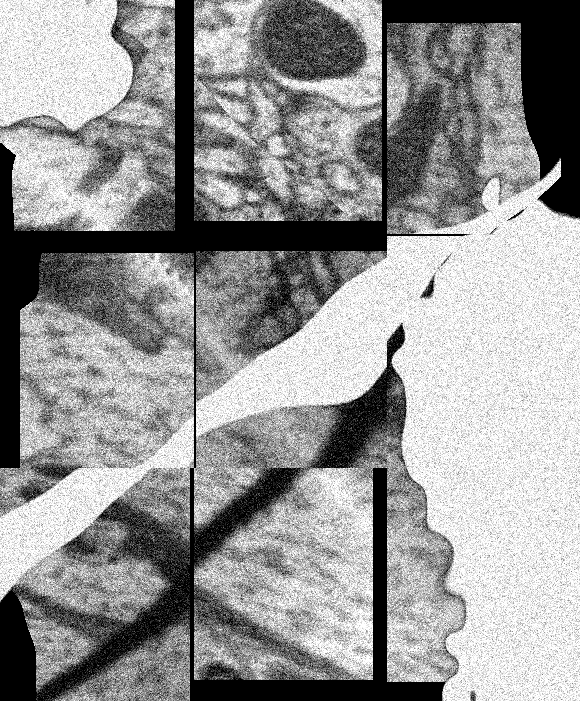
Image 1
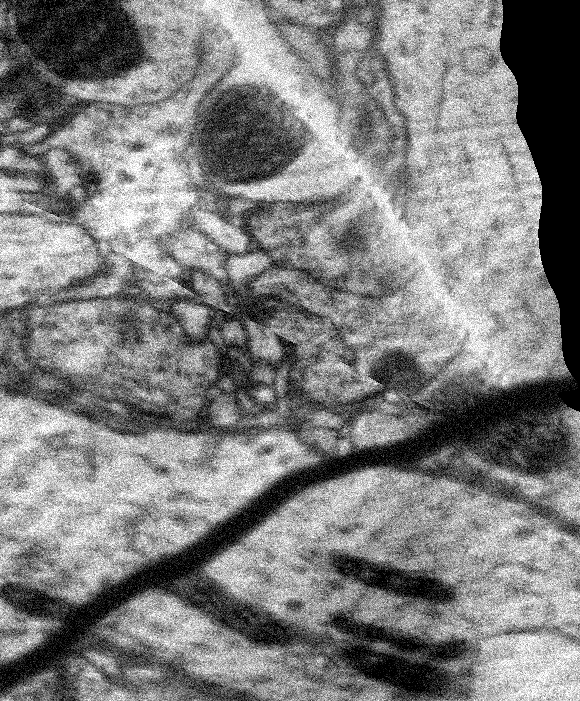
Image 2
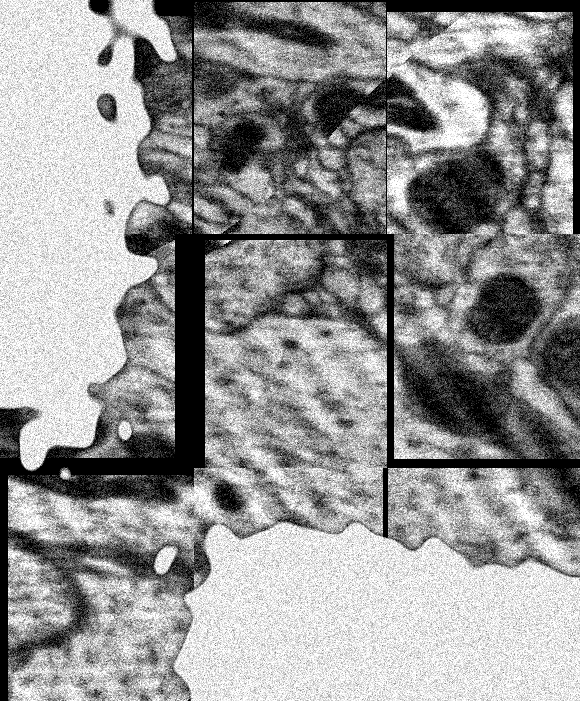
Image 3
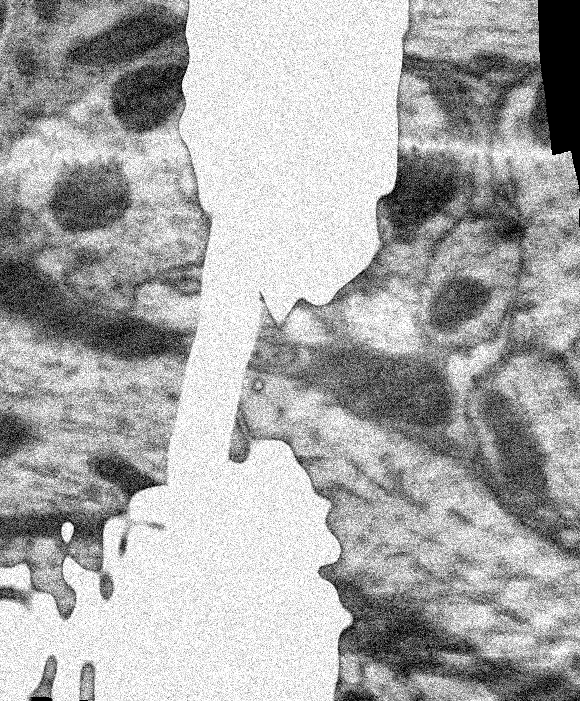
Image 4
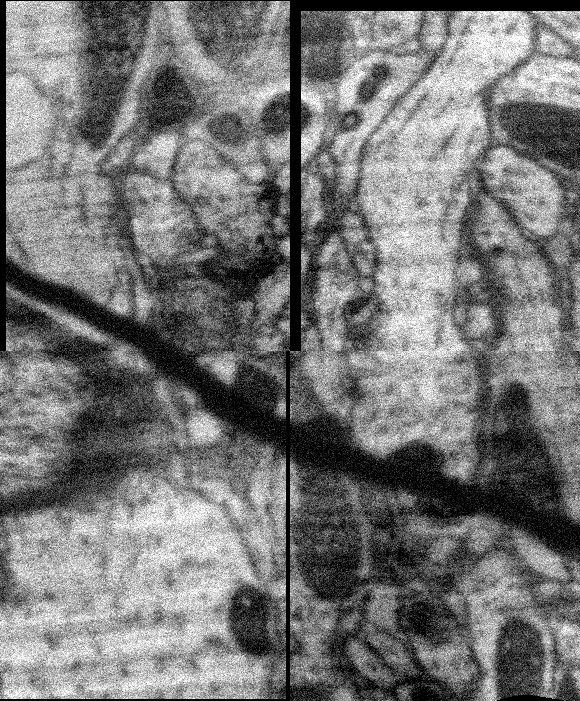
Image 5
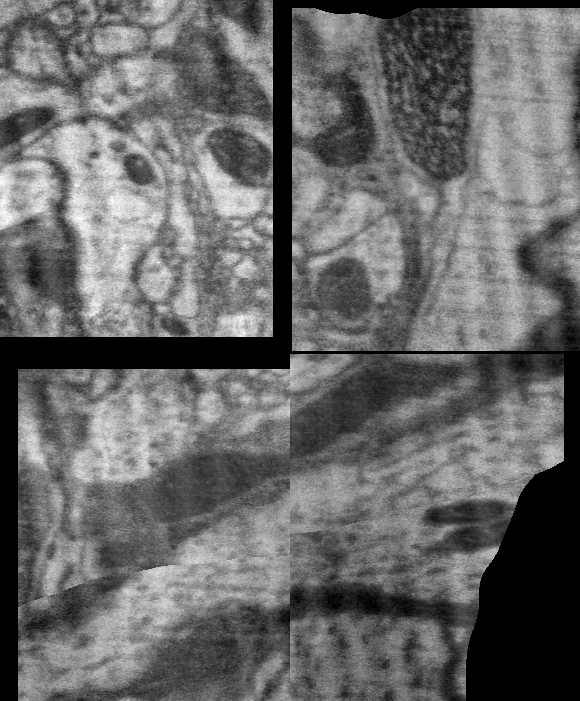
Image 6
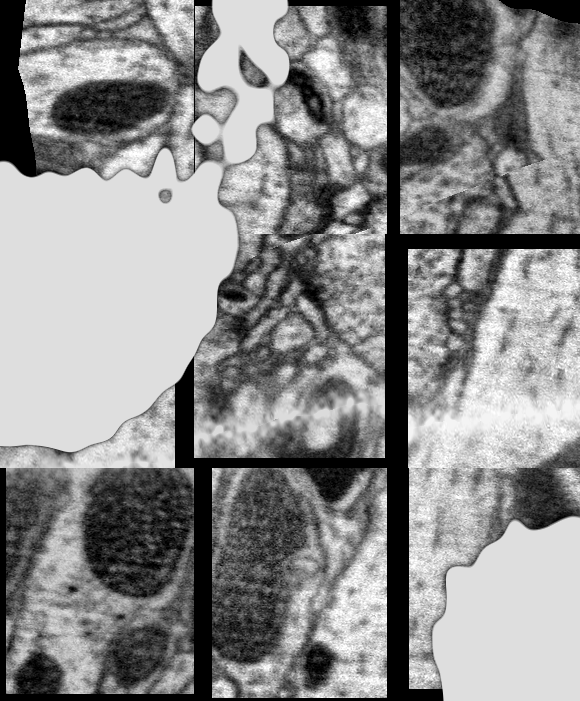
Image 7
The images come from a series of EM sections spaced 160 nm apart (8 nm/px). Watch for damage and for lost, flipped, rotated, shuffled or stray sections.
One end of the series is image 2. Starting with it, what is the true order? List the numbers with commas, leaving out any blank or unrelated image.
2, 1, 3, 4, 6, 5, 7

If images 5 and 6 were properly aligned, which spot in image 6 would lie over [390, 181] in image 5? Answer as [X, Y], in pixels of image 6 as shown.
[126, 203]

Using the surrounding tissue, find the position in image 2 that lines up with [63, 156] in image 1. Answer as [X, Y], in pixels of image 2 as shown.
[35, 254]

